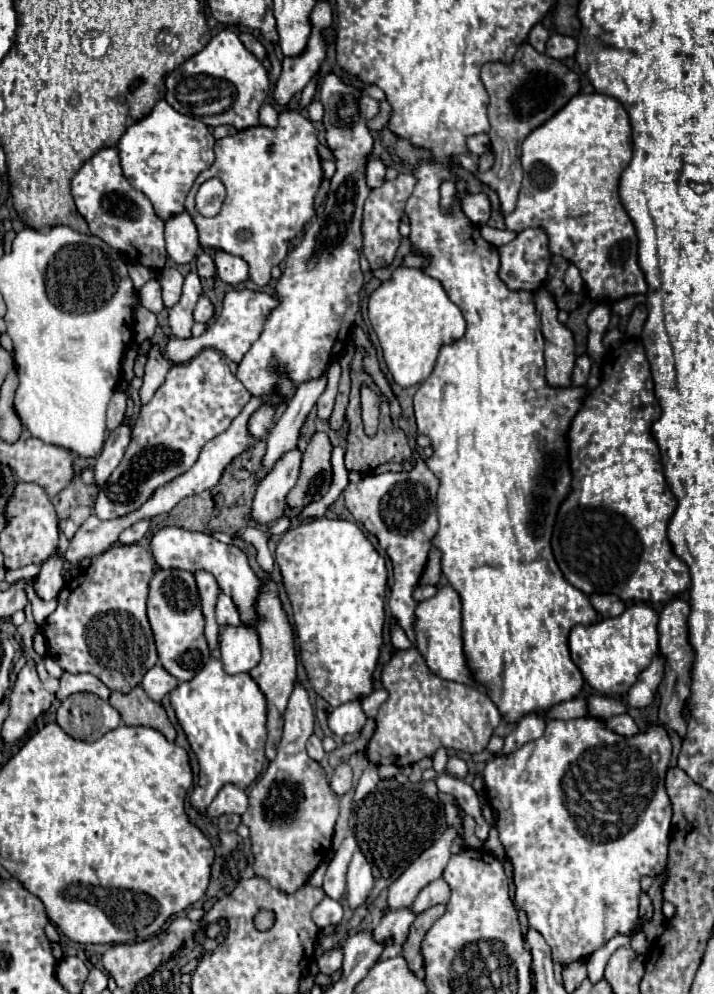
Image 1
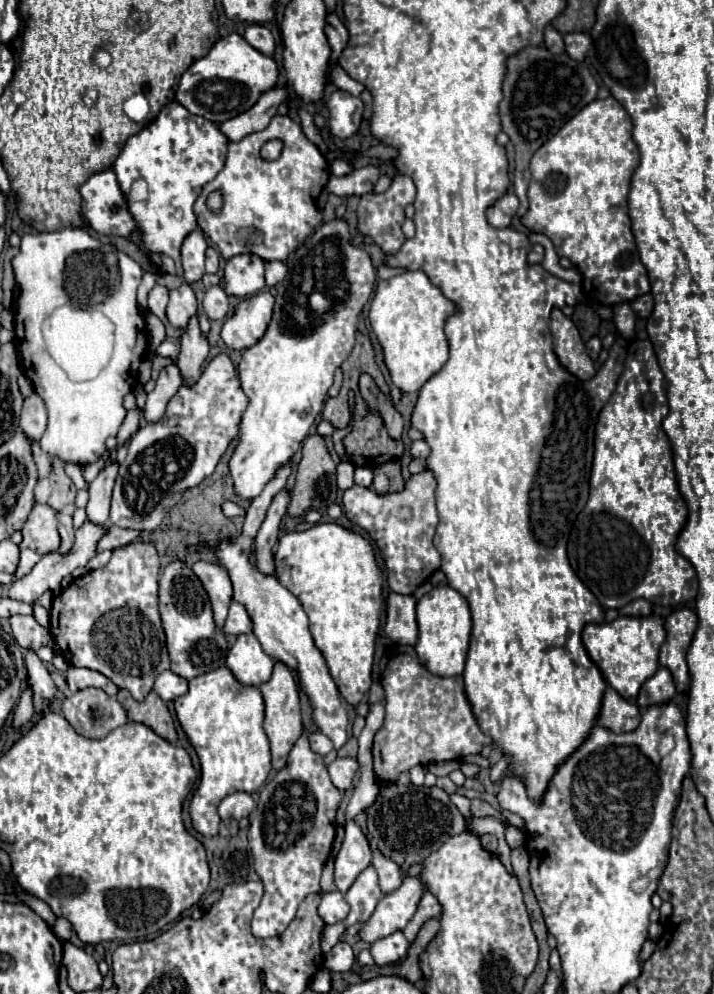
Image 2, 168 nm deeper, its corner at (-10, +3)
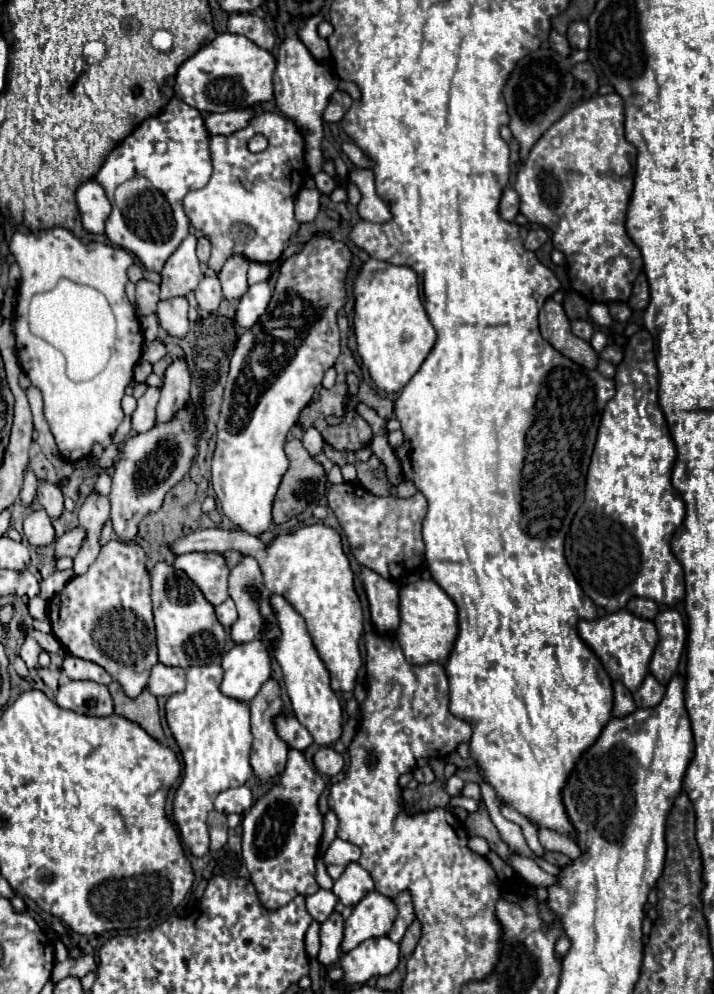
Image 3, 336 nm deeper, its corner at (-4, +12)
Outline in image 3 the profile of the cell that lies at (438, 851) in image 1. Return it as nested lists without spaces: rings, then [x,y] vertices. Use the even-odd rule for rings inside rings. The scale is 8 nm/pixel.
[[[369,892],[345,920],[345,938],[341,942],[341,950],[349,952],[359,946],[367,938],[385,936],[395,922],[397,908],[395,900],[383,896],[381,892]]]

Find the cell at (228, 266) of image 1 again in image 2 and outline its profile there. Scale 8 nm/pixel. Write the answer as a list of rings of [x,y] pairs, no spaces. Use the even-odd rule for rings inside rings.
[[[235,255],[225,265],[225,293],[245,299],[265,287],[265,263],[257,255]]]

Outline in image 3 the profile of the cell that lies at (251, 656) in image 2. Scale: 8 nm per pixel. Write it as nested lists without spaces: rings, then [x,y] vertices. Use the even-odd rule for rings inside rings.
[[[261,638],[247,644],[235,644],[223,656],[223,682],[221,692],[241,702],[251,702],[259,688],[271,676],[271,656]]]

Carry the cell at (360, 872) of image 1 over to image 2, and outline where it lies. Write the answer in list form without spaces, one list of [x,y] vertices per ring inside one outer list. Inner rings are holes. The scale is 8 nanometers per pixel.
[[[367,867],[343,895],[343,899],[351,907],[349,923],[365,923],[381,897],[383,893],[377,883],[377,873],[373,867]]]

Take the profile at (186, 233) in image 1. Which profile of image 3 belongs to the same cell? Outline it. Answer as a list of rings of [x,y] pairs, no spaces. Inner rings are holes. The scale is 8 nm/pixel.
[[[189,234],[165,262],[161,270],[161,298],[163,300],[171,296],[185,296],[187,292],[195,290],[199,280],[203,278],[199,260],[195,256],[195,246],[197,246],[197,238],[195,234]]]

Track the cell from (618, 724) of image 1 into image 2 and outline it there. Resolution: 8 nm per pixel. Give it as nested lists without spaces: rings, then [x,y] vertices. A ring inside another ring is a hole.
[[[607,687],[597,725],[607,727],[615,733],[625,733],[637,729],[639,721],[641,721],[639,709],[629,701],[625,701],[613,687]]]

